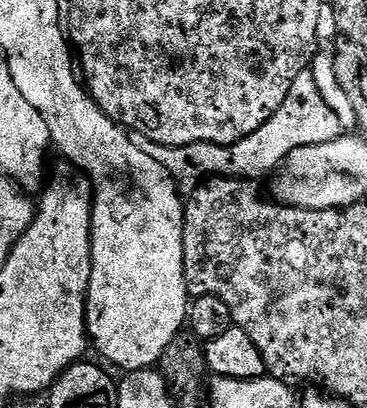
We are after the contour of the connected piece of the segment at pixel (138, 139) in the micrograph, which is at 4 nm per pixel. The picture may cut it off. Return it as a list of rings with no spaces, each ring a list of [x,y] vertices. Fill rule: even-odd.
[[[310,69],[301,72],[297,80],[293,80],[293,88],[289,88],[289,96],[285,96],[285,104],[257,132],[245,136],[231,146],[218,146],[202,142],[192,146],[162,146],[140,134],[134,135],[137,148],[145,152],[145,156],[153,156],[157,164],[161,164],[171,173],[176,183],[183,184],[186,178],[198,179],[200,176],[222,176],[224,178],[258,179],[258,174],[266,175],[274,171],[297,148],[305,148],[309,144],[325,144],[329,140],[340,137],[341,131],[337,116],[333,116],[333,108],[325,104],[321,96],[321,88],[317,88],[317,80]]]

